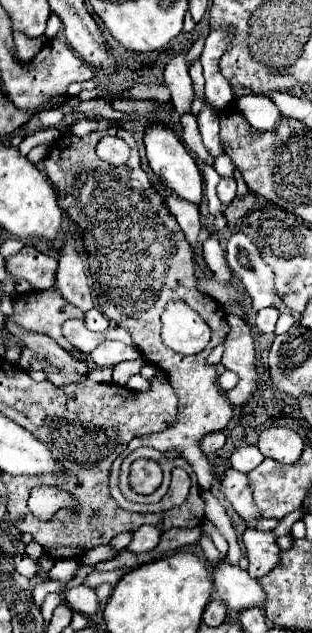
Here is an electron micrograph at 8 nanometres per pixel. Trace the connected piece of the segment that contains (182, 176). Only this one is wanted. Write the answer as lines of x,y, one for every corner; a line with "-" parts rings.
165,126
147,128
147,132
145,132
145,150
147,150
149,166
155,172
155,176
159,178
159,182
169,192
177,194
181,200
187,200
187,202
199,206
201,198
203,198
203,178
201,178
201,172
199,172
195,160
191,158
191,154
187,152
187,148
173,134
173,130
169,130

